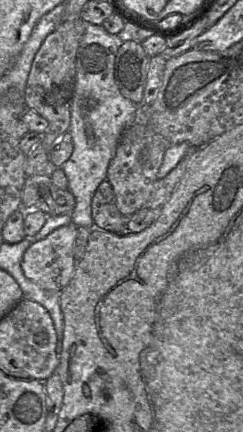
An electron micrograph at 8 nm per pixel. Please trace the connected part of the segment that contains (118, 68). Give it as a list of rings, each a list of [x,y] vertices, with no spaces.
[[[126,41],[118,49],[115,61],[115,78],[121,94],[142,104],[150,56],[141,43]]]

